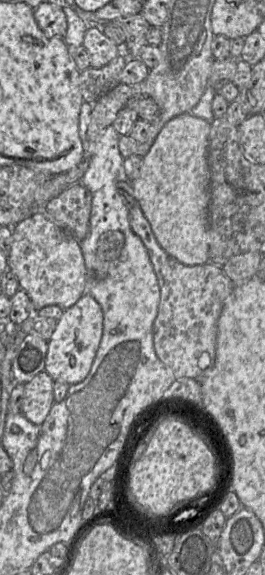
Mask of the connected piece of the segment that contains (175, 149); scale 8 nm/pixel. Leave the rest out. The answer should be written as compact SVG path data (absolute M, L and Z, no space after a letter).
M191 113L168 121L142 157L139 176L118 181L118 189L131 204L137 203L159 245L174 259L188 266L209 263L208 207L210 170L208 146L211 122Z

